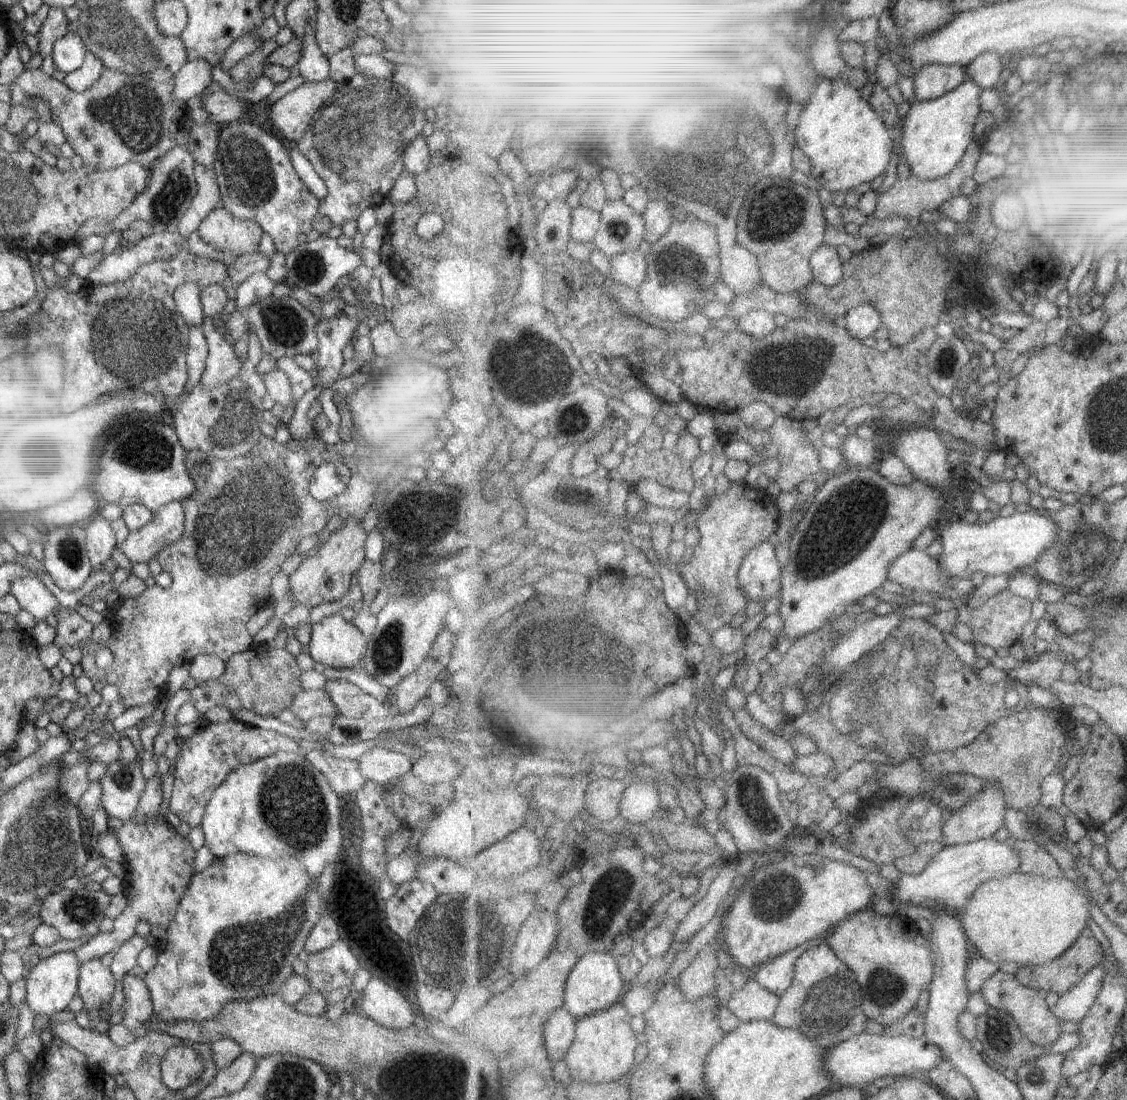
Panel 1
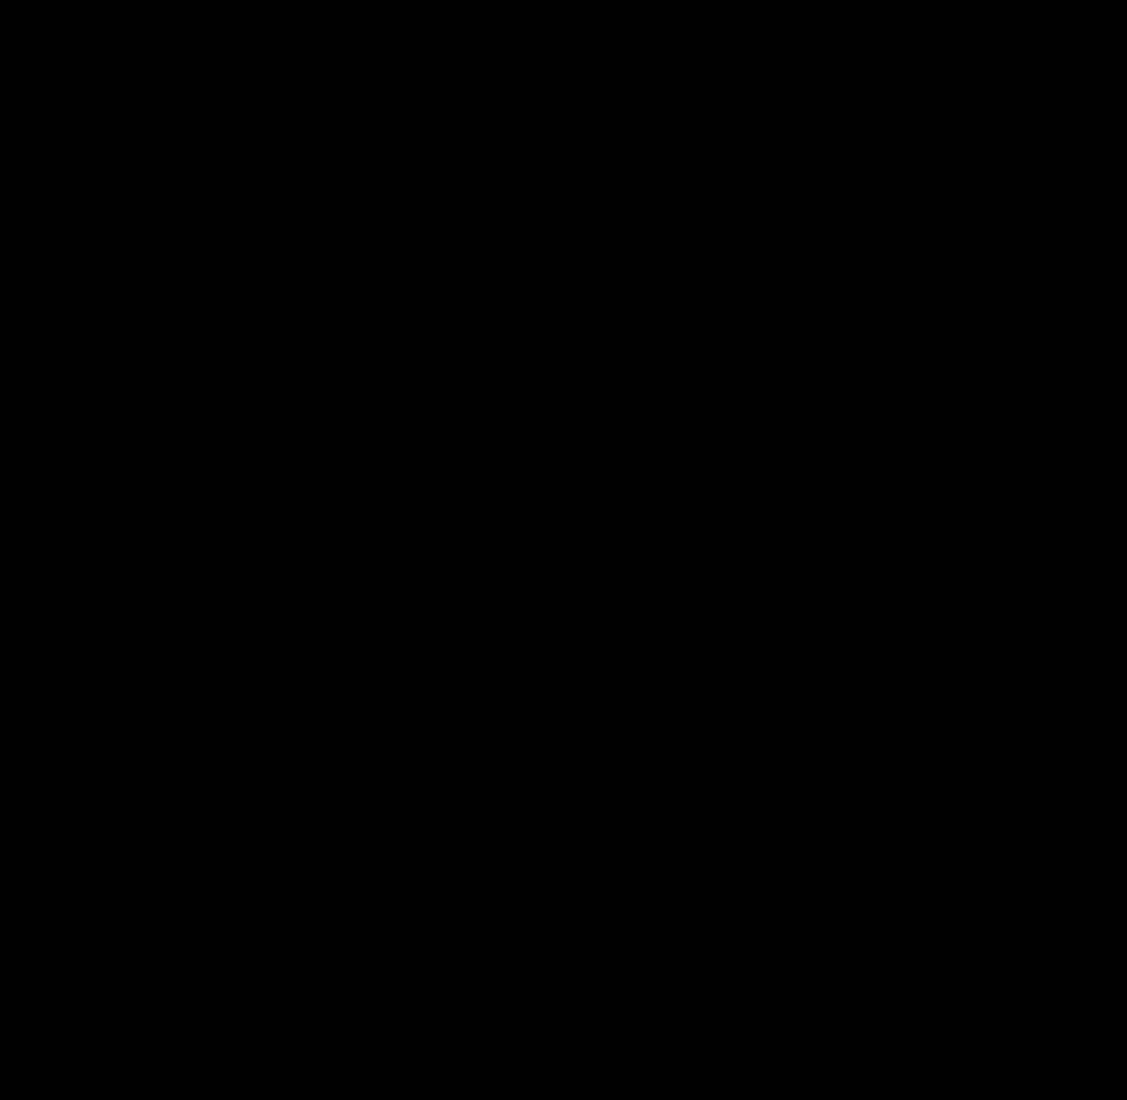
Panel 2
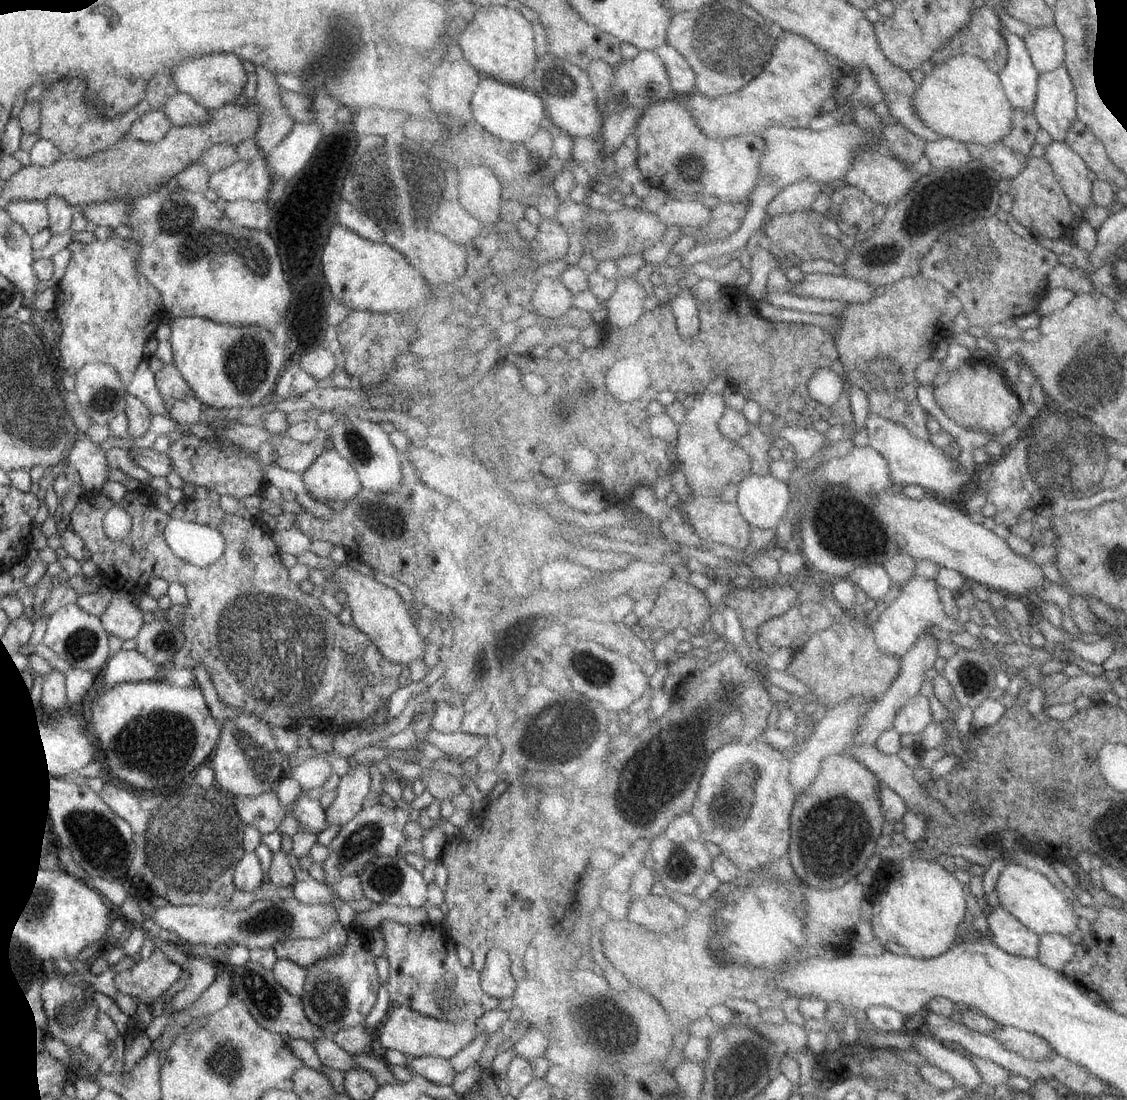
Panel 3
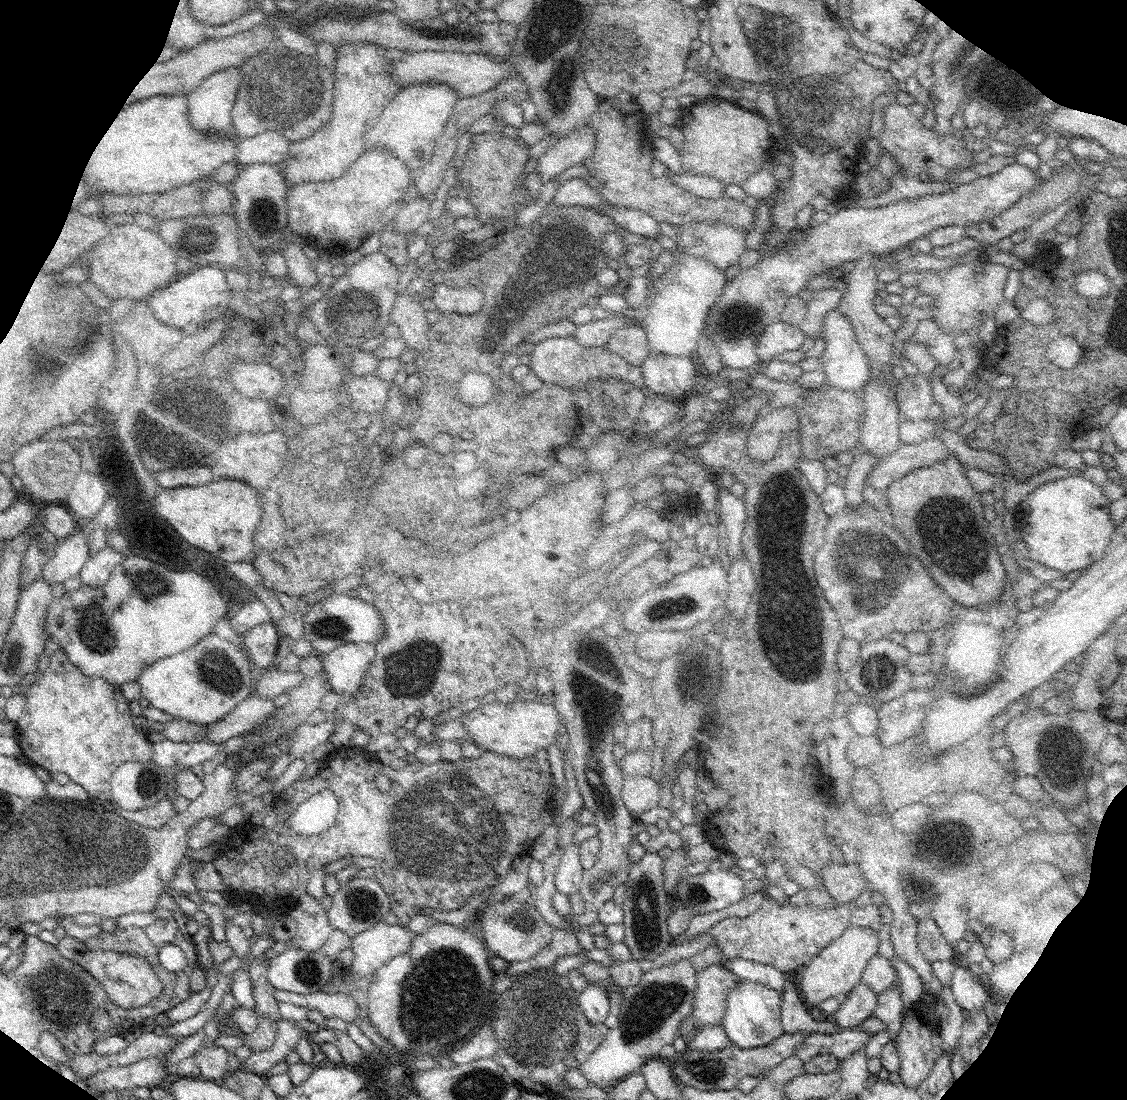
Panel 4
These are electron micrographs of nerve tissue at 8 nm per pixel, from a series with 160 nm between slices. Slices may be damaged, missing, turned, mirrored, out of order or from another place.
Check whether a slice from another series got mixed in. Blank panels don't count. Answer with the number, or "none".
none

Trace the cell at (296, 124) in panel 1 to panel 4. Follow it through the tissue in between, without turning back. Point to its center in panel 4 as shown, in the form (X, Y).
(835, 971)

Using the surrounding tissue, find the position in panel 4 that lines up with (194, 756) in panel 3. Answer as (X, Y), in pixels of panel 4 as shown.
(472, 963)

